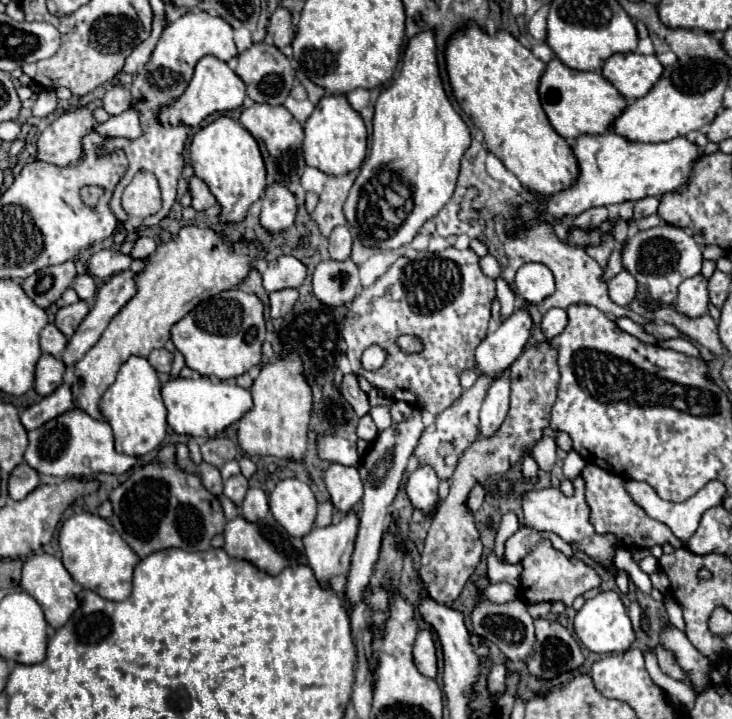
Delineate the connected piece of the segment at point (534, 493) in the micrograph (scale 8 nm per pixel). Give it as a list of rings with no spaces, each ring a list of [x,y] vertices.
[[[579,476],[573,481],[574,494],[570,498],[566,498],[558,488],[546,488],[546,490],[528,490],[520,496],[516,496],[514,492],[514,484],[508,478],[500,478],[496,484],[492,484],[490,488],[486,488],[486,494],[494,496],[494,498],[518,498],[524,510],[524,518],[526,518],[526,526],[530,528],[538,528],[538,530],[550,530],[556,532],[558,536],[562,536],[566,542],[580,542],[582,550],[592,556],[598,564],[608,564],[614,558],[614,544],[612,544],[612,536],[598,536],[594,534],[594,528],[588,522],[588,506],[584,502],[585,481]]]

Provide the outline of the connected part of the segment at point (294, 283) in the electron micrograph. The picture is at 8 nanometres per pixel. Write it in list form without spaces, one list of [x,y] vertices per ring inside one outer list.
[[[280,256],[278,260],[268,262],[268,268],[262,274],[264,288],[268,292],[298,288],[306,278],[306,266],[294,256]]]

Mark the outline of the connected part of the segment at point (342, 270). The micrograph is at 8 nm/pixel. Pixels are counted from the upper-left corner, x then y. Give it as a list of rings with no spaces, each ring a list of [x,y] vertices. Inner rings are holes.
[[[348,258],[344,262],[320,262],[314,270],[314,294],[326,306],[344,306],[360,290],[358,266]],[[342,274],[342,280],[340,280]]]

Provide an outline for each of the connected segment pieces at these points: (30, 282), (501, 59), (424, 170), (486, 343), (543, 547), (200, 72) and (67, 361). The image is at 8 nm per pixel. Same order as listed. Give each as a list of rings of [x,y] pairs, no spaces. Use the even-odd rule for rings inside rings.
[[[64,262],[64,264],[48,266],[34,272],[22,282],[22,288],[40,308],[48,308],[64,294],[66,288],[72,286],[76,276],[78,274],[74,268],[74,262]]]
[[[470,24],[466,32],[456,32],[446,50],[448,76],[454,96],[464,112],[474,120],[474,124],[484,132],[484,142],[488,150],[502,160],[506,170],[510,170],[524,188],[538,196],[552,196],[570,188],[578,180],[578,160],[572,146],[550,126],[548,116],[540,104],[538,84],[546,70],[546,64],[538,60],[528,48],[524,48],[512,34],[500,30],[494,36],[482,32],[476,24]]]
[[[424,30],[408,42],[400,74],[376,100],[370,156],[344,204],[348,226],[354,228],[360,242],[384,250],[412,242],[420,226],[450,200],[468,144],[468,126],[452,108],[442,86],[434,30]],[[392,190],[400,194],[404,204],[388,200]]]
[[[516,308],[508,320],[504,320],[492,334],[488,334],[476,348],[478,370],[488,378],[494,378],[522,354],[528,344],[532,328],[532,316],[526,308]]]
[[[542,540],[522,562],[524,562],[524,572],[522,572],[518,594],[520,594],[520,598],[526,598],[526,602],[530,602],[530,604],[554,600],[554,602],[572,606],[576,596],[580,596],[592,588],[600,588],[600,582],[602,582],[600,574],[592,566],[584,564],[576,556],[566,556],[566,554],[554,550],[548,540]]]
[[[204,56],[198,60],[198,64],[194,68],[194,74],[192,74],[192,80],[190,80],[186,92],[180,98],[176,98],[172,104],[162,106],[158,112],[158,120],[168,126],[178,126],[178,124],[198,126],[208,114],[240,108],[244,102],[244,96],[246,96],[246,88],[244,88],[244,82],[240,80],[240,76],[234,70],[230,70],[228,64],[218,60],[216,56]]]
[[[130,270],[112,276],[100,290],[94,300],[92,310],[86,314],[74,336],[68,340],[66,350],[62,352],[60,360],[64,366],[74,366],[84,354],[98,342],[100,334],[108,326],[108,322],[120,312],[120,308],[134,296],[136,284],[134,274]]]

